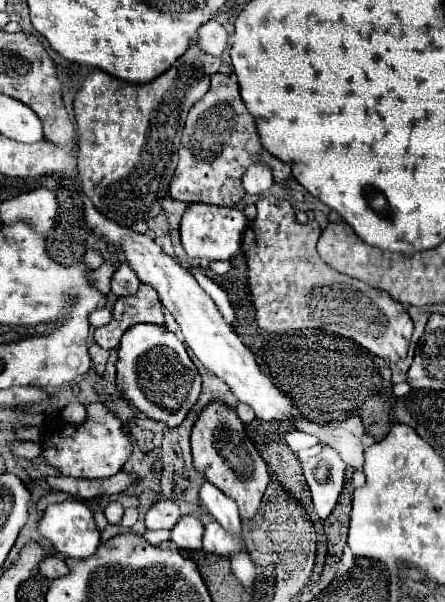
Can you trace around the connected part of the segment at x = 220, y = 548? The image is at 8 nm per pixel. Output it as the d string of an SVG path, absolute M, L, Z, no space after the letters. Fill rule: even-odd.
M211 521L205 525L203 551L229 557L233 551L237 551L237 539L233 539L233 535L225 535L225 531L221 531L221 525L217 521Z

